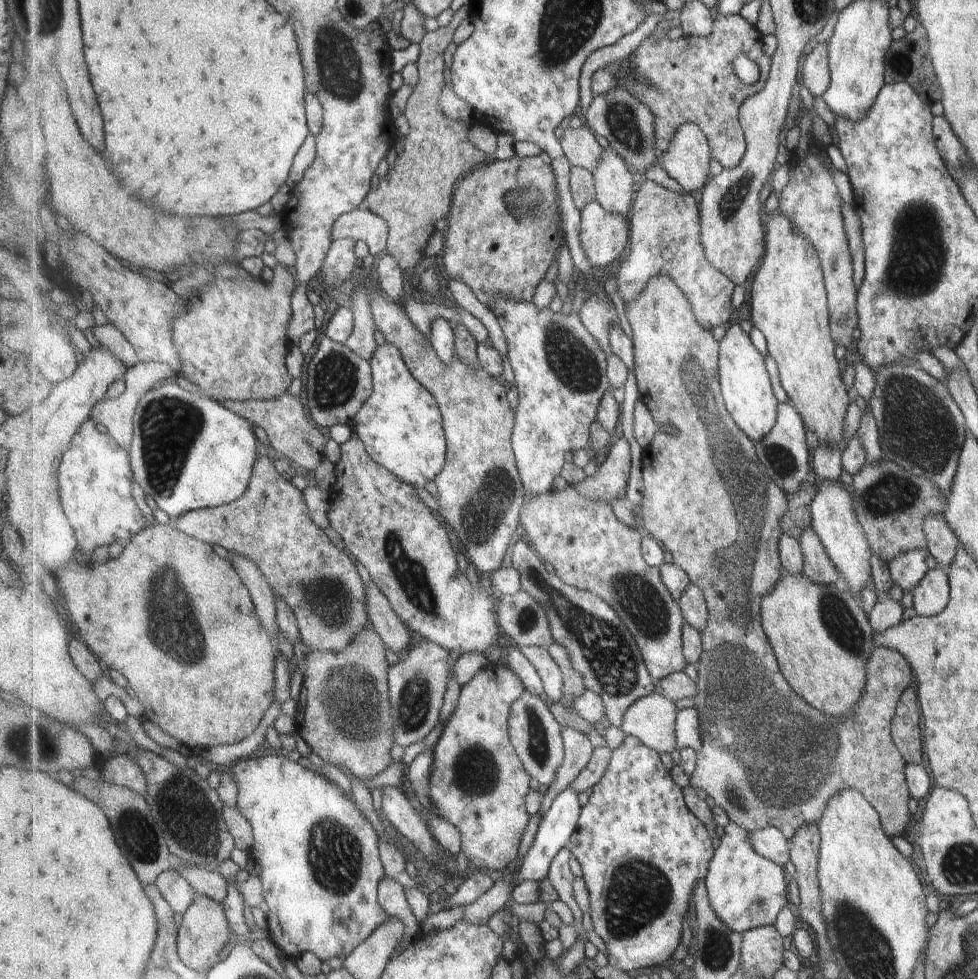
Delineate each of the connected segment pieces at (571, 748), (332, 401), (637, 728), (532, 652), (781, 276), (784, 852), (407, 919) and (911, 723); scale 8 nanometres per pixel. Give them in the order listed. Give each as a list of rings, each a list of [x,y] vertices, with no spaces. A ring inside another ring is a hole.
[[[562,727],[562,737],[566,749],[566,757],[563,764],[558,768],[555,782],[549,786],[549,792],[544,795],[541,814],[551,808],[555,799],[581,774],[581,771],[591,762],[594,750],[591,740],[586,734],[579,732],[576,728]]]
[[[326,334],[307,367],[308,408],[312,419],[321,429],[338,424],[352,425],[362,406],[374,393],[374,374],[370,361],[355,354],[346,344],[331,340]]]
[[[655,690],[649,696],[635,701],[626,710],[619,728],[625,735],[636,736],[659,754],[671,754],[676,749],[678,712],[674,701]]]
[[[538,646],[520,649],[543,679],[549,702],[560,703],[564,695],[564,678],[558,662],[547,649]]]
[[[783,212],[770,216],[766,228],[766,254],[753,277],[752,324],[764,332],[768,340],[768,351],[779,365],[784,389],[791,397],[794,407],[800,412],[806,428],[816,434],[818,444],[836,445],[842,439],[845,408],[849,400],[839,380],[839,368],[833,356],[829,307],[826,305],[825,283],[821,282],[819,255],[805,236],[795,234],[791,221]]]
[[[775,827],[757,829],[749,833],[753,850],[766,859],[776,862],[779,866],[789,864],[790,844],[785,835]]]
[[[385,876],[378,884],[378,897],[382,907],[391,917],[397,917],[403,921],[405,926],[403,937],[408,937],[410,941],[413,941],[421,930],[407,900],[405,887],[400,882],[397,882],[395,878]]]
[[[907,687],[899,697],[890,720],[890,737],[904,763],[920,765],[921,732],[919,731],[918,700],[916,692]]]

